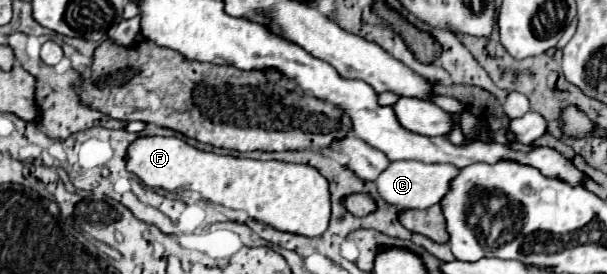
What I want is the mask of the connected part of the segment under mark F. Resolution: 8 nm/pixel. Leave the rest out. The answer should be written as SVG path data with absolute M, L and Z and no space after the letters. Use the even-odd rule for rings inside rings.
M141 136L129 144L127 170L151 188L163 188L167 192L175 192L179 188L199 192L205 200L233 210L243 210L251 218L257 218L281 232L321 236L329 226L329 182L315 168L305 164L235 158L197 150L175 136Z

